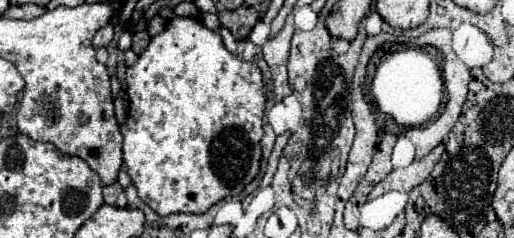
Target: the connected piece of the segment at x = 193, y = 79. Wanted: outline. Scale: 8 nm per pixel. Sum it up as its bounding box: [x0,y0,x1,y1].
[122,17,266,215]

